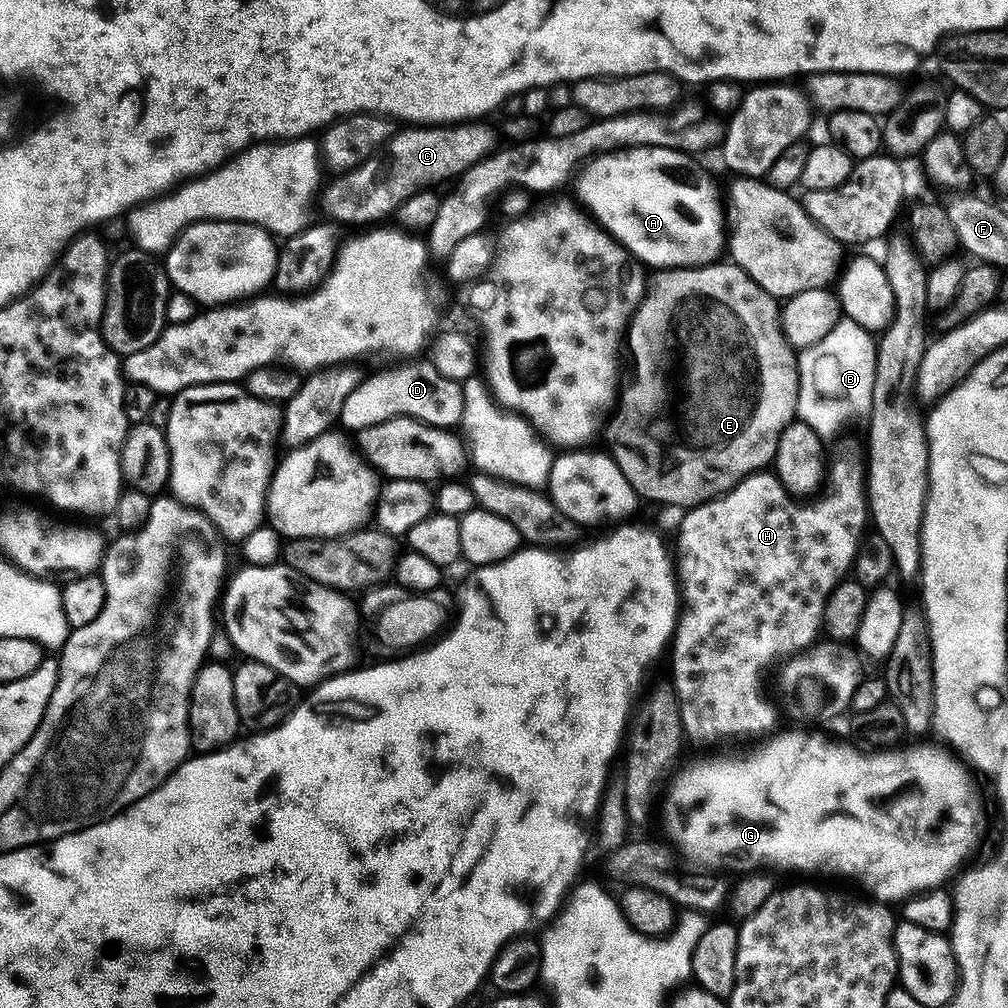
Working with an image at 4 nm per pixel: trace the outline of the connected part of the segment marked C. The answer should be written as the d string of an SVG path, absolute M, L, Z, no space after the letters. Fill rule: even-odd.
M461 122L459 124L442 124L439 126L408 126L405 127L405 132L397 131L386 145L386 153L388 152L388 157L384 157L384 154L372 156L369 160L367 160L366 163L360 164L358 167L353 168L352 171L339 173L339 175L335 177L336 181L334 181L328 189L326 189L327 187L323 189L322 200L324 196L325 210L333 216L333 218L331 217L333 221L341 220L341 222L344 224L364 224L360 226L368 226L373 222L383 221L380 220L383 218L383 216L391 217L393 213L395 213L396 209L399 208L400 204L402 202L406 202L406 198L410 198L414 194L418 194L419 192L423 192L425 190L435 189L437 187L435 184L440 184L443 182L443 180L450 179L451 176L456 176L455 178L463 177L464 172L470 166L474 166L479 160L485 160L487 156L491 156L493 152L497 151L498 143L496 144L496 132L491 128L490 125L484 123L488 122Z

